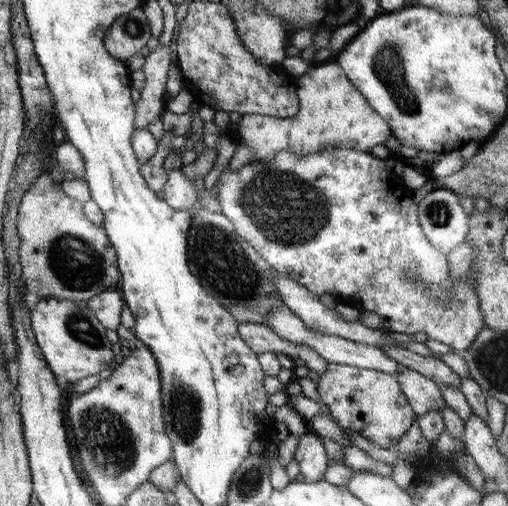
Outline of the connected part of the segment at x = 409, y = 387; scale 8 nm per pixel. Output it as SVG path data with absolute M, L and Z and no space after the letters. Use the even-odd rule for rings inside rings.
M401 365L396 378L416 416L430 411L441 412L446 408L441 389L421 373Z

